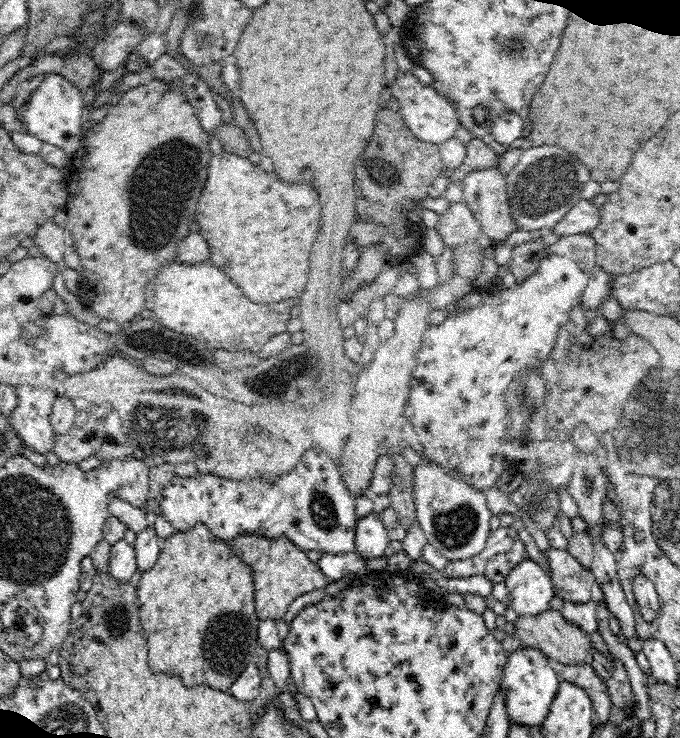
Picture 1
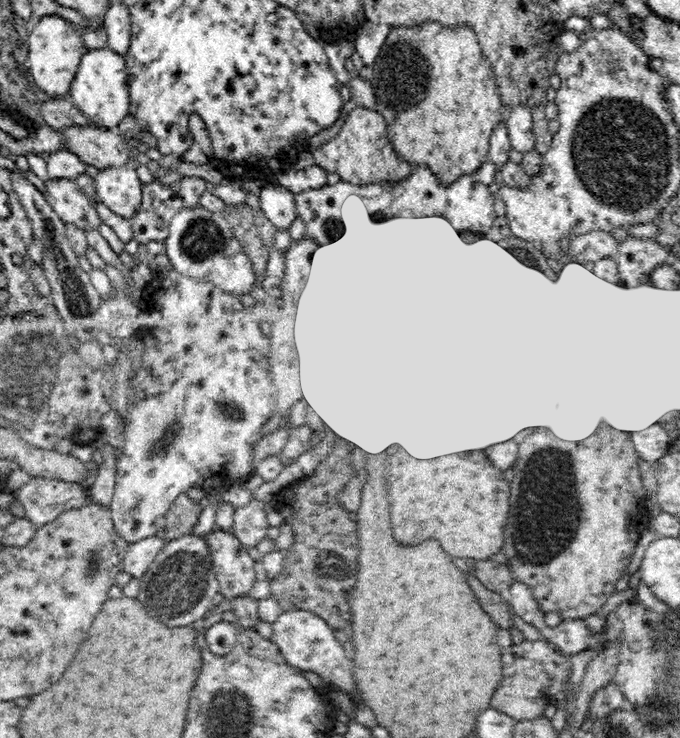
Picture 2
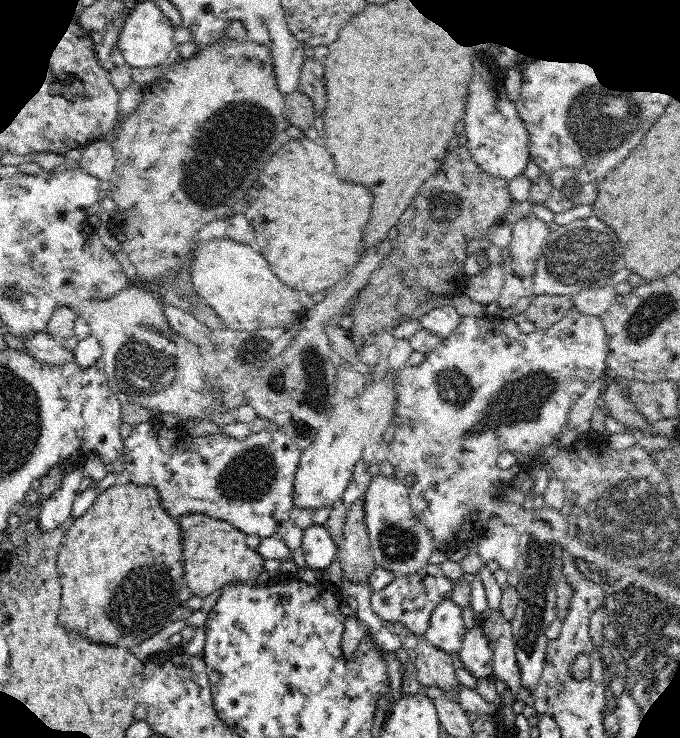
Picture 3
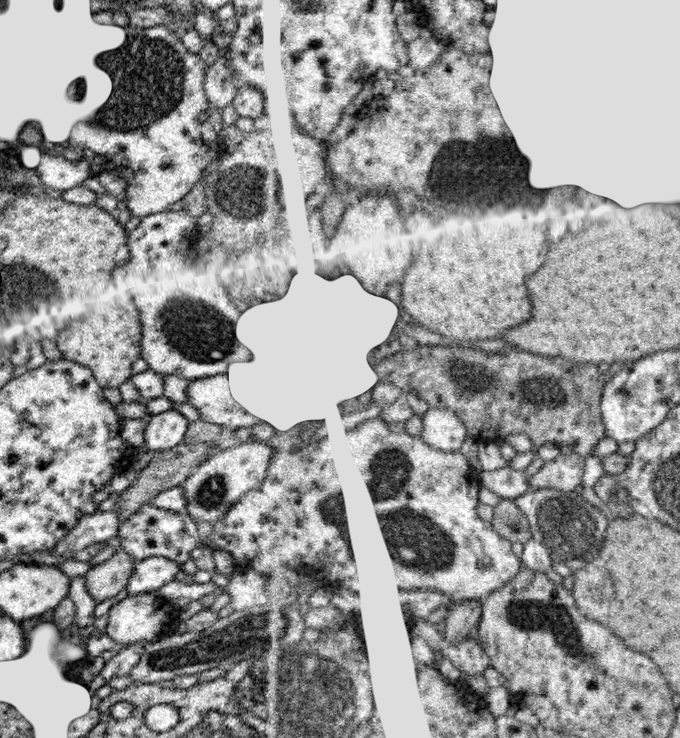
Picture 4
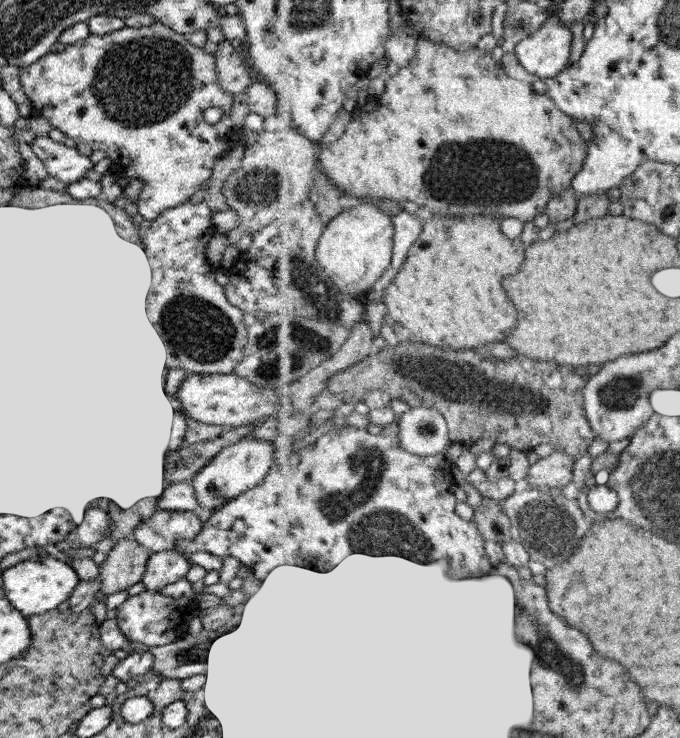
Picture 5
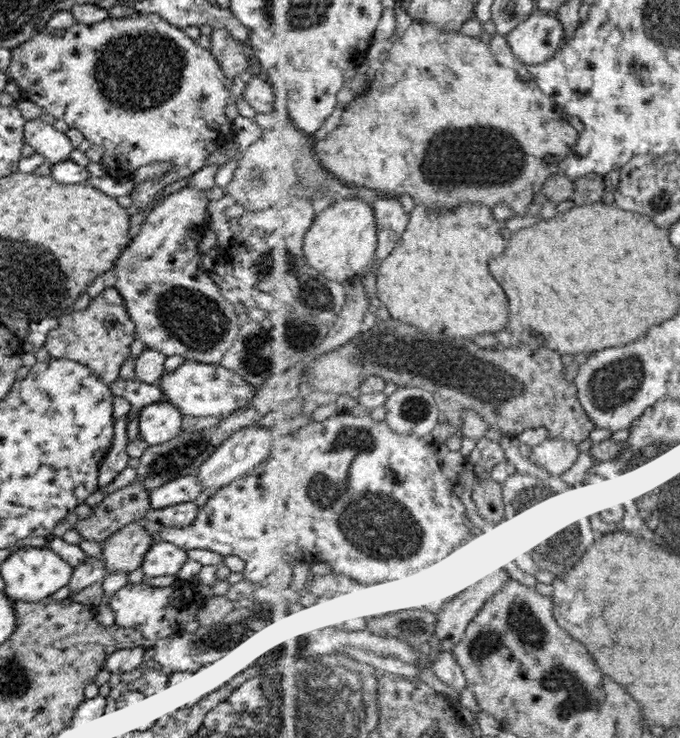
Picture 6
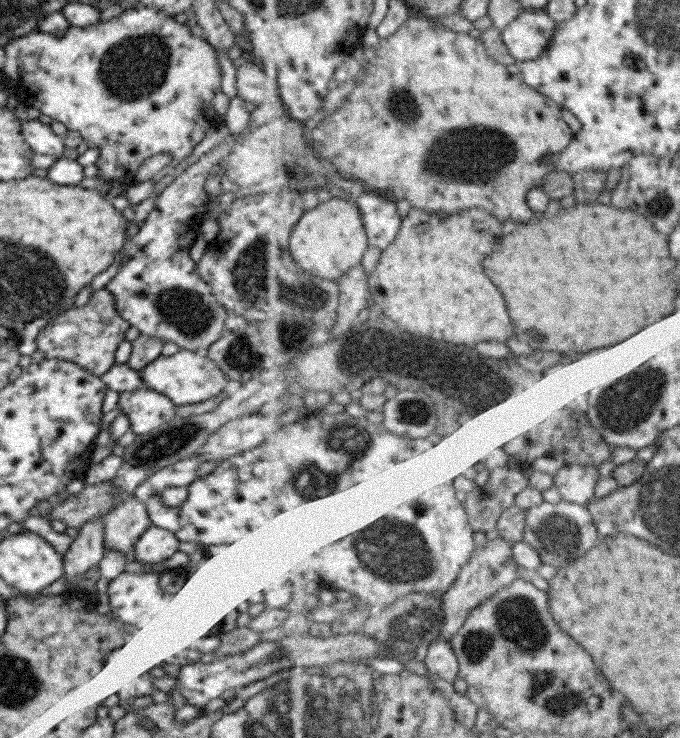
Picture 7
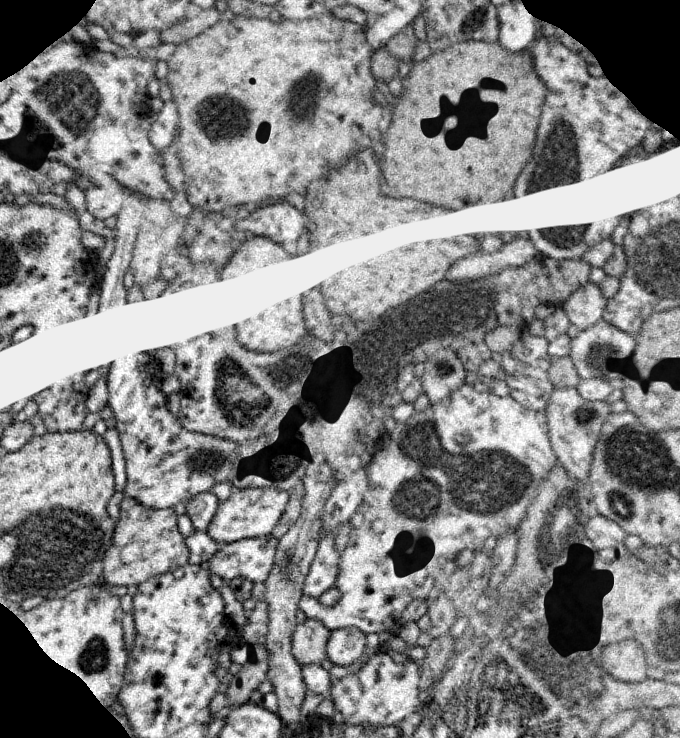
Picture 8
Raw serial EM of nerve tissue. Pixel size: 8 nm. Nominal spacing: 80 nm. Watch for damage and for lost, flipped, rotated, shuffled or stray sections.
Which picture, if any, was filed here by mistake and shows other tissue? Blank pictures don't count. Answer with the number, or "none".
none

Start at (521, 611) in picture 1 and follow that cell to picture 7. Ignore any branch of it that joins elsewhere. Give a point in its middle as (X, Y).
(154, 545)

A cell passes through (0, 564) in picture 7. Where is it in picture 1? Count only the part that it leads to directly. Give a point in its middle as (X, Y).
(529, 681)

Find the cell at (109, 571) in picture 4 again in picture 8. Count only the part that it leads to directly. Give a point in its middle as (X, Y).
(308, 642)

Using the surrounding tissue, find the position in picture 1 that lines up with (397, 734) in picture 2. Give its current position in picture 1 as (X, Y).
(350, 0)

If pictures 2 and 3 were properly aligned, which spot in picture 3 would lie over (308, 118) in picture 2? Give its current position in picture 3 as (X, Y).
(248, 605)

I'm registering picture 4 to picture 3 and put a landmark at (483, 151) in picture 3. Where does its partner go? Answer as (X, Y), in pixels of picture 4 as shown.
(616, 398)

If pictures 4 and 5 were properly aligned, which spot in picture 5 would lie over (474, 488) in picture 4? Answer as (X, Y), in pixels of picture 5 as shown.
(453, 492)

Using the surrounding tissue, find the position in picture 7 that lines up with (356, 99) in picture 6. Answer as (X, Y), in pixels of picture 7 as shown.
(348, 90)

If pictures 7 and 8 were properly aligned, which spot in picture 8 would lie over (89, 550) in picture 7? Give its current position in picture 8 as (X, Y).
(295, 689)

